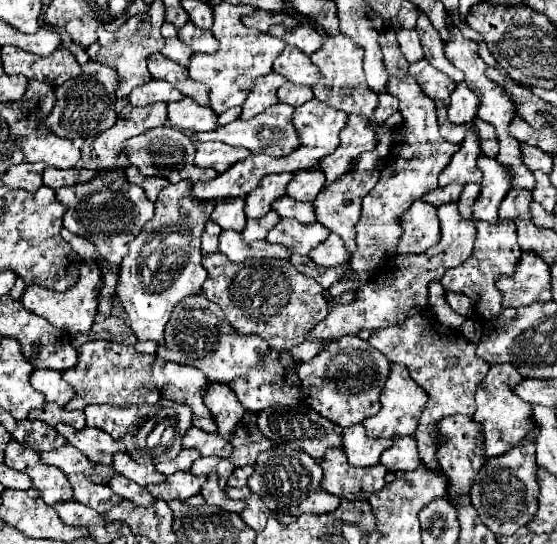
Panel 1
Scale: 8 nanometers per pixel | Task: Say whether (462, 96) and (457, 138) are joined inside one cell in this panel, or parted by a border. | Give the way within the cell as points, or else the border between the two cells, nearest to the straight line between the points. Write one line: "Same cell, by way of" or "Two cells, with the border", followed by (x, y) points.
Two cells, with the border (446, 106), (448, 118), (452, 122), (454, 122), (454, 124), (463, 124), (465, 121), (473, 121)

